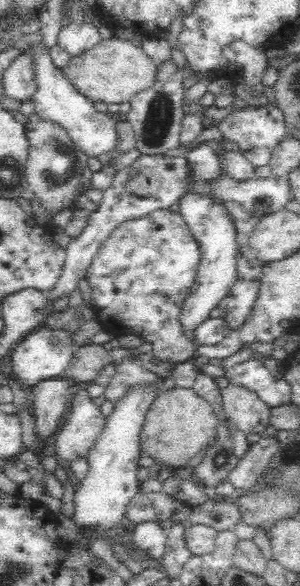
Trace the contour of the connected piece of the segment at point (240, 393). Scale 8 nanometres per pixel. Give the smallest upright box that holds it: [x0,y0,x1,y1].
[221,383,270,434]

